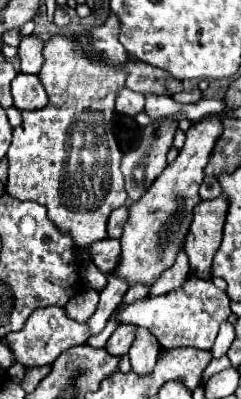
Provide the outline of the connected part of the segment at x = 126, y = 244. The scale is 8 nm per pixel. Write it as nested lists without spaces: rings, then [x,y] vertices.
[[[225,112],[211,114],[201,118],[199,122],[193,122],[187,130],[187,140],[177,160],[171,162],[159,174],[159,178],[155,178],[155,182],[143,194],[143,198],[139,198],[139,202],[129,204],[129,218],[123,226],[123,236],[119,238],[121,260],[107,276],[123,278],[129,286],[153,286],[161,278],[161,274],[173,266],[177,254],[183,250],[183,238],[187,238],[187,230],[191,226],[193,208],[201,202],[199,186],[203,182],[203,170],[209,162],[215,142],[219,140],[219,134],[223,132],[225,116]]]

